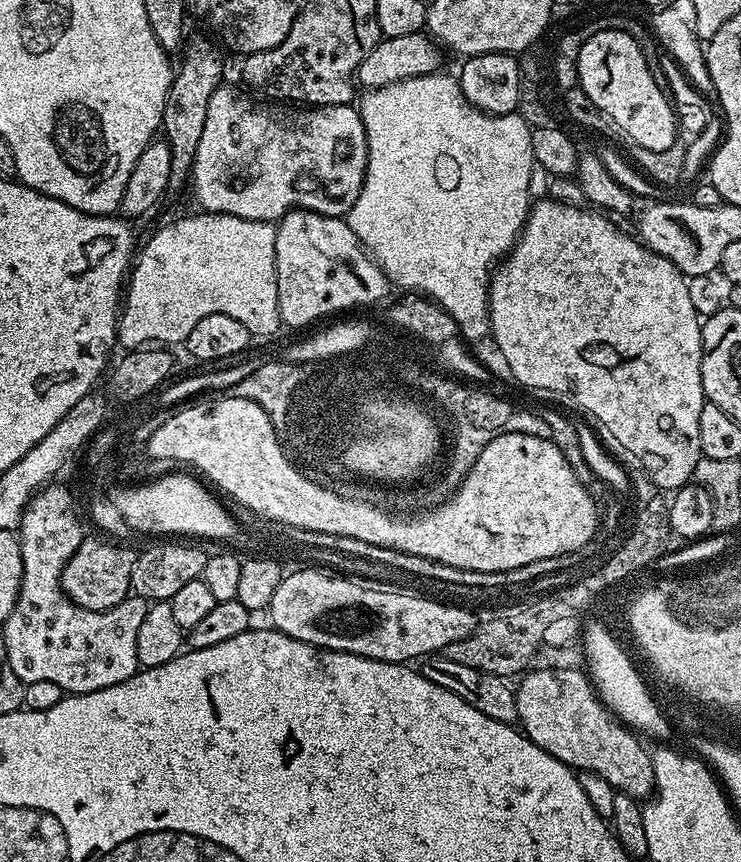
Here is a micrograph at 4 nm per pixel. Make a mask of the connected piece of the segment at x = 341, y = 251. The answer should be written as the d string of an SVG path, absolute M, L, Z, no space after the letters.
M293 208L280 217L274 238L274 262L278 278L278 310L280 323L292 328L304 328L323 316L356 308L359 304L372 304L380 300L390 289L390 281L376 265L368 251L360 245L360 239L350 230L347 219L338 216L323 216L308 212L305 208Z

